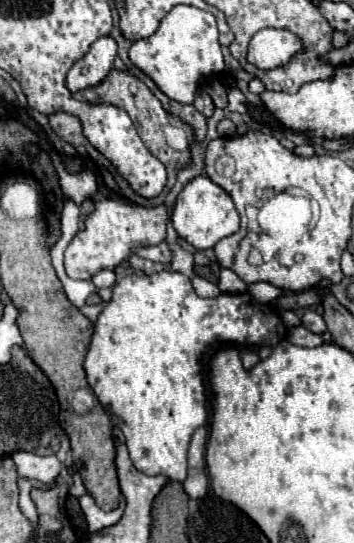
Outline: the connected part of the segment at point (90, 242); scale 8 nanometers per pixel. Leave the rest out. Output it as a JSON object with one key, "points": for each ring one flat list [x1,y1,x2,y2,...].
{"points":[[120,199,96,201,96,209,86,217,86,227,74,235,64,253,64,267,70,279,90,279,100,269,116,269,134,247,158,245,166,239,168,213,164,205,146,209]]}

